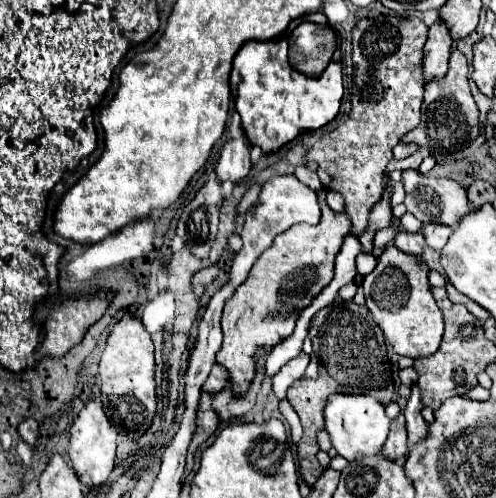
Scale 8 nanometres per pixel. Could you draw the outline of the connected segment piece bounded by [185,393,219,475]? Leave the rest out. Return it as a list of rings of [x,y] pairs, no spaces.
[[[203,393],[201,395],[201,409],[199,409],[199,415],[197,415],[197,431],[193,435],[193,441],[189,445],[189,453],[187,453],[187,469],[185,469],[185,475],[191,471],[193,467],[193,451],[203,443],[207,441],[209,435],[213,435],[219,427],[219,415],[215,413],[213,409],[213,393]]]

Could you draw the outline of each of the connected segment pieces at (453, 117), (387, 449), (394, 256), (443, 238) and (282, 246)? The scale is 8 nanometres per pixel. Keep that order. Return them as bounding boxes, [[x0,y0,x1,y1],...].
[[401,49,479,159],[382,413,408,459],[363,245,443,359],[421,223,453,251],[219,190,351,395]]

